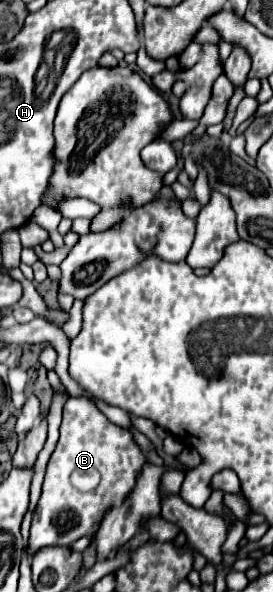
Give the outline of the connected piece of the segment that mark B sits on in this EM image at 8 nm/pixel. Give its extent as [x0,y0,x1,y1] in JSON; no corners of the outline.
[28,397,144,557]

